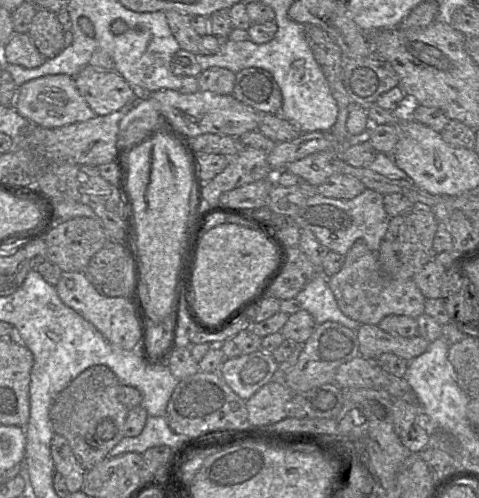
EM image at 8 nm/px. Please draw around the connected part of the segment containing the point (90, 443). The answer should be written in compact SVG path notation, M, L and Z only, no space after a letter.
M95 365L58 392L50 405L52 431L69 442L76 460L86 471L104 460L125 437L129 409L118 401L120 386L118 378L107 366Z

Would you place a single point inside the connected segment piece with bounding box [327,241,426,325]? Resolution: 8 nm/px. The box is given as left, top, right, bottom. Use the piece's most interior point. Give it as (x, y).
(364, 293)

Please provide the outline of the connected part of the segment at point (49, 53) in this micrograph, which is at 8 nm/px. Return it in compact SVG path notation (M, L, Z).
M37 9L29 27L28 36L36 49L51 59L64 49L64 30L57 14L45 9Z

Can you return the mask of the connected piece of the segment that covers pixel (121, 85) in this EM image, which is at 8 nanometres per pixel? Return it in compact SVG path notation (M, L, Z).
M89 64L74 76L74 81L97 116L126 109L138 101L139 92L115 70L98 69Z

